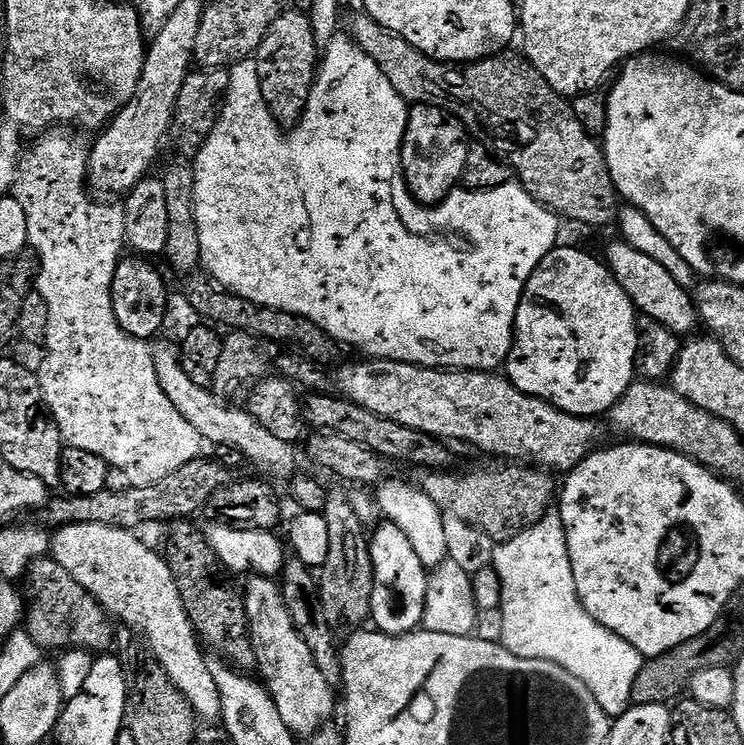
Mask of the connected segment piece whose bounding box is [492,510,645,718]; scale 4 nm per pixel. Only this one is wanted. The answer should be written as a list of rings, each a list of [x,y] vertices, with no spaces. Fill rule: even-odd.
[[[549,511],[548,515],[544,516],[534,526],[522,530],[514,538],[497,543],[496,553],[492,559],[492,567],[495,568],[498,578],[502,582],[502,602],[498,609],[498,617],[500,616],[501,637],[499,636],[499,639],[502,641],[504,648],[510,650],[510,654],[514,654],[518,658],[526,658],[527,660],[549,660],[558,666],[562,666],[562,670],[574,674],[574,678],[578,678],[578,682],[582,682],[586,686],[586,690],[590,690],[590,694],[594,694],[598,706],[602,706],[602,710],[609,718],[621,716],[623,712],[628,711],[633,705],[632,691],[634,690],[634,678],[638,678],[638,670],[644,664],[645,657],[641,656],[638,650],[634,650],[634,646],[630,646],[630,642],[626,642],[618,634],[606,630],[606,626],[602,626],[583,606],[581,606],[580,599],[578,598],[578,590],[574,586],[574,574],[570,566],[568,543],[566,542],[564,523],[562,522],[559,511]]]

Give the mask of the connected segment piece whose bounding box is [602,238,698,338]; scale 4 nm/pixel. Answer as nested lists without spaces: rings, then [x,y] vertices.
[[[616,238],[605,250],[602,260],[608,265],[618,286],[626,290],[626,294],[636,306],[637,313],[643,314],[647,319],[662,322],[662,326],[666,326],[678,338],[687,337],[697,331],[698,317],[693,293],[678,286],[666,266],[654,262],[654,258],[642,254],[642,250],[634,250],[634,246],[630,246],[623,238]]]

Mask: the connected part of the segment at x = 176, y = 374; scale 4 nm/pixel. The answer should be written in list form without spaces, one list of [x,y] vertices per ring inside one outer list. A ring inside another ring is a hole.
[[[175,343],[173,344],[156,344],[151,345],[152,361],[154,370],[158,374],[158,382],[174,402],[174,406],[198,430],[198,434],[209,445],[215,446],[225,444],[226,446],[238,446],[242,450],[245,461],[261,464],[264,468],[269,468],[272,472],[290,472],[297,471],[296,467],[296,448],[291,444],[282,442],[282,438],[274,438],[262,422],[258,422],[243,407],[233,406],[225,402],[209,390],[203,383],[192,379],[192,375],[184,368],[180,362],[180,354]],[[205,388],[205,389],[204,389]]]

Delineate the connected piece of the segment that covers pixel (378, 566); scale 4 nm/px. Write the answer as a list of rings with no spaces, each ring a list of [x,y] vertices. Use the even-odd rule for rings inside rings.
[[[380,522],[375,528],[376,533],[373,531],[370,536],[374,566],[374,594],[370,594],[371,623],[376,623],[373,624],[375,631],[391,636],[415,632],[424,623],[429,569],[422,566],[413,544],[402,530],[398,530],[398,526]]]

